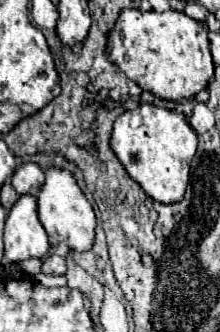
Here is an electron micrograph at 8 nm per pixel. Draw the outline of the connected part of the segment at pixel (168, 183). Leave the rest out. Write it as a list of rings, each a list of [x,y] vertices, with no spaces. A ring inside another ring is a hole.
[[[140,104],[134,110],[126,110],[114,120],[110,148],[118,156],[128,176],[140,184],[140,188],[162,204],[174,204],[182,200],[190,180],[190,162],[196,154],[198,136],[188,124],[186,116],[176,110],[158,108],[154,104]]]

